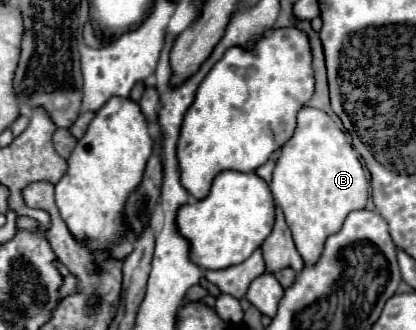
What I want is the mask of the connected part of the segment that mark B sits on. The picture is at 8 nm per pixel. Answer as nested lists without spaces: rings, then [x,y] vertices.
[[[301,108],[297,114],[297,126],[289,142],[281,148],[281,156],[273,170],[271,180],[271,192],[275,196],[275,202],[281,206],[287,226],[293,232],[295,246],[305,260],[305,264],[315,264],[321,258],[321,250],[325,246],[327,236],[341,230],[343,220],[353,210],[365,208],[365,170],[357,158],[357,152],[353,150],[351,142],[343,134],[343,130],[333,122],[329,114],[317,108]]]

